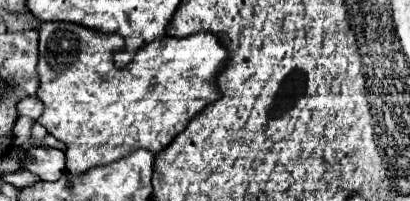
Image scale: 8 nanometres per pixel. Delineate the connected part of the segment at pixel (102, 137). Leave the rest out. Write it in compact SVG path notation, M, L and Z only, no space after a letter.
M42 23L40 29L40 45L38 45L38 75L40 75L40 87L38 87L38 93L36 97L44 103L44 111L42 115L38 117L38 121L46 127L46 131L50 135L54 135L58 141L62 141L66 145L66 171L72 173L72 175L82 175L86 173L88 169L96 167L96 165L106 165L106 163L112 163L112 161L118 161L126 155L130 155L134 149L148 149L152 153L158 153L162 151L164 147L168 147L176 135L180 135L188 123L198 115L202 113L202 109L214 101L220 99L220 91L216 89L216 73L220 73L224 69L224 63L228 59L228 51L224 49L224 45L218 41L218 37L214 37L212 33L194 33L190 37L184 37L184 39L178 39L178 37L162 37L160 41L152 41L148 43L146 47L138 49L138 53L134 55L134 59L124 67L124 69L116 69L114 67L114 51L116 49L124 49L124 39L120 35L104 35L104 33L98 33L98 31L92 31L92 29L86 29L82 25L76 25L76 23Z

